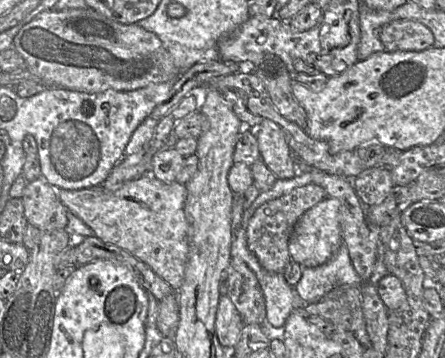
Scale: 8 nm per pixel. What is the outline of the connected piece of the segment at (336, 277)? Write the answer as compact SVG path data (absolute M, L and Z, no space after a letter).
M343 241L336 254L326 263L303 269L295 290L304 303L320 300L341 285L361 285L363 281L354 269L346 243Z

